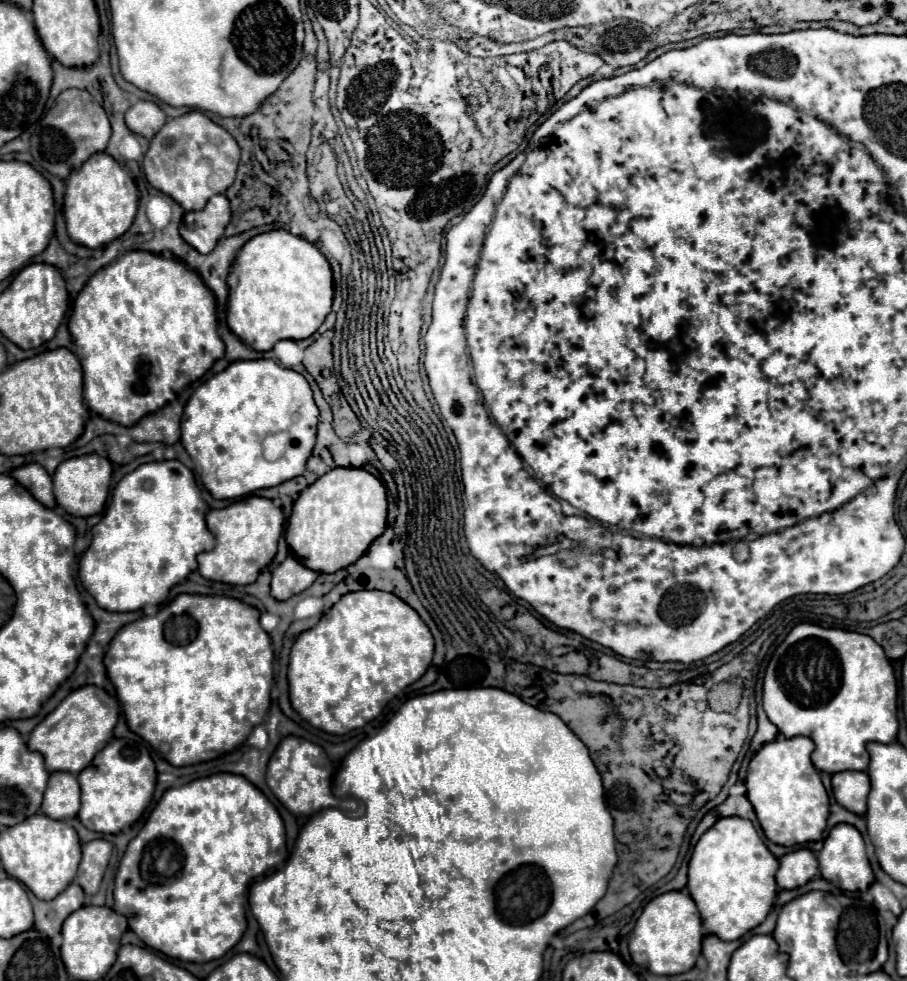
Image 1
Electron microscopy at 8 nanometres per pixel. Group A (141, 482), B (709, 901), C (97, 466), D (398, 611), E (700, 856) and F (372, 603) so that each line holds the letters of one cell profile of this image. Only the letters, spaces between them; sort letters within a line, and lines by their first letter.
A
B E
C
D F

